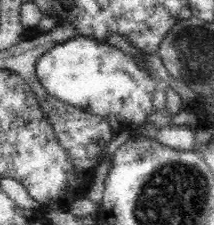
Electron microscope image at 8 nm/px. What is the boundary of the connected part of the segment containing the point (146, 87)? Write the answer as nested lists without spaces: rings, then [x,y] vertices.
[[[80,35],[56,44],[36,61],[35,74],[46,89],[48,96],[80,107],[92,114],[100,114],[106,119],[118,119],[123,125],[142,125],[152,113],[154,81],[136,62],[136,57],[108,43],[96,43]]]

